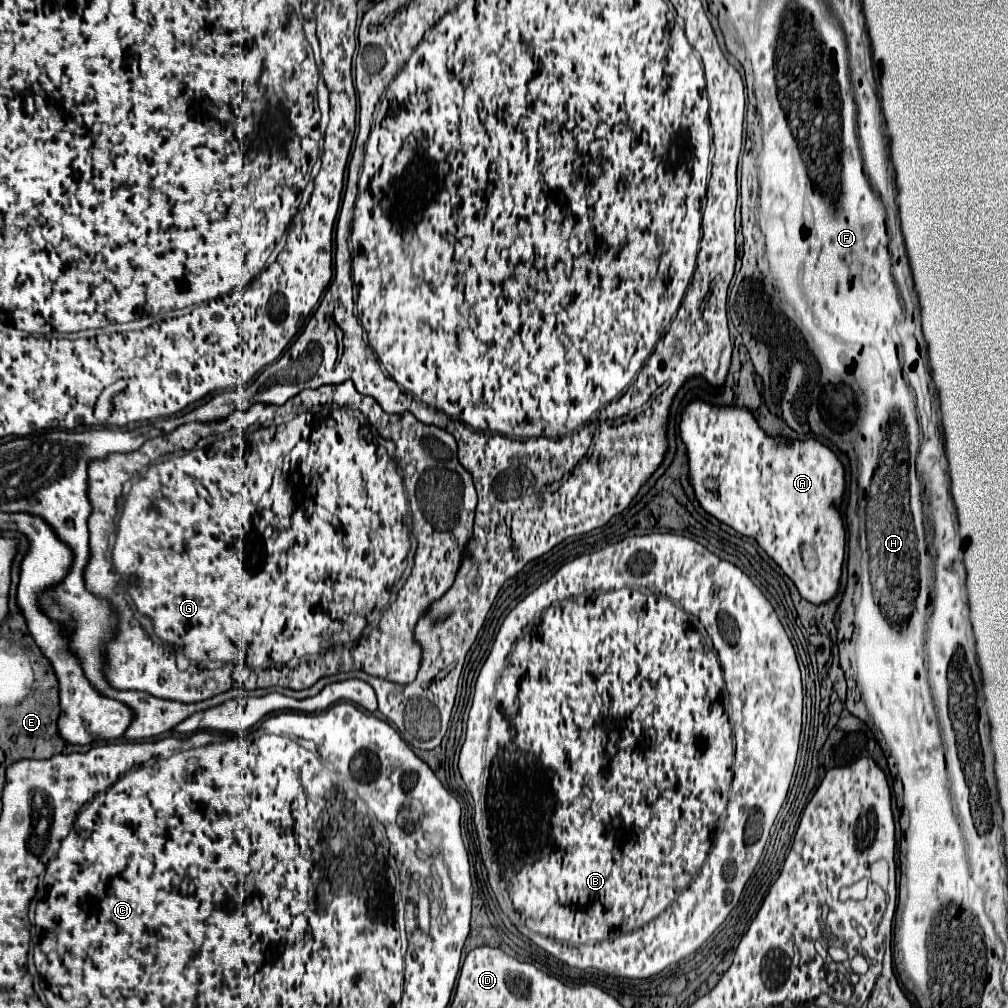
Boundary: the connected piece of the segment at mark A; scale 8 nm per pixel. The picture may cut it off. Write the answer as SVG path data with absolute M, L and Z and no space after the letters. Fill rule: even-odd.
M693 401L685 407L679 429L689 451L689 479L701 507L741 535L753 537L793 579L801 597L811 603L823 603L835 597L845 557L845 529L839 515L845 491L845 469L837 455L815 439L775 443L743 407L713 407L703 401Z

